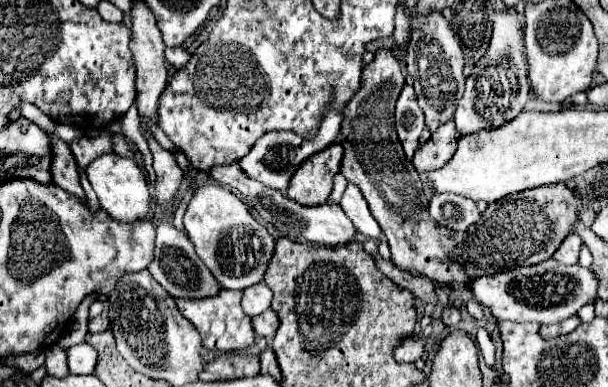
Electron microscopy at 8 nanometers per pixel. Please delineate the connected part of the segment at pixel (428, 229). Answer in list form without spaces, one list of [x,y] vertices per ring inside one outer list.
[[[389,48],[377,50],[375,58],[363,68],[359,90],[343,110],[343,122],[339,134],[339,144],[345,150],[341,162],[341,174],[349,182],[357,184],[359,190],[363,192],[373,218],[379,222],[389,242],[393,264],[401,270],[417,270],[421,276],[427,276],[433,282],[465,284],[469,278],[477,278],[481,274],[491,274],[497,270],[513,270],[517,266],[539,264],[543,260],[549,260],[555,254],[557,246],[561,246],[563,238],[573,232],[573,224],[579,220],[581,212],[581,196],[567,184],[523,190],[521,194],[511,194],[509,198],[501,198],[501,202],[493,202],[493,206],[487,206],[477,226],[471,226],[465,234],[457,234],[453,230],[449,232],[449,228],[433,222],[433,218],[429,216],[429,200],[425,196],[423,182],[415,166],[405,158],[401,142],[395,132],[393,112],[403,86],[405,86],[405,74],[401,72],[399,58]]]

